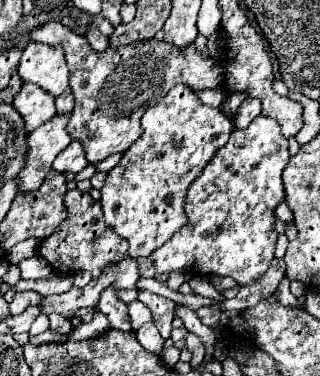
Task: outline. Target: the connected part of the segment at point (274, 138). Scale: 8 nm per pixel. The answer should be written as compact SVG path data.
M259 115L251 121L247 129L233 129L229 143L217 151L211 163L203 173L193 181L187 193L185 213L189 217L187 225L181 227L163 247L159 247L151 257L155 261L157 273L173 271L193 271L197 275L229 275L239 285L251 285L263 277L273 261L273 251L277 243L277 233L273 231L273 211L285 199L281 173L287 165L289 151L287 139L281 133L281 127L275 119Z

